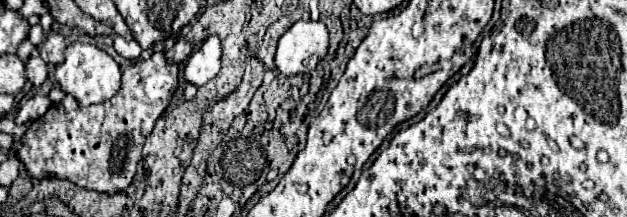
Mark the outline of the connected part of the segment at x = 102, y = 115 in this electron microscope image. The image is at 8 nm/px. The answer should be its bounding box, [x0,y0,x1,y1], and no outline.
[18,52,178,194]

